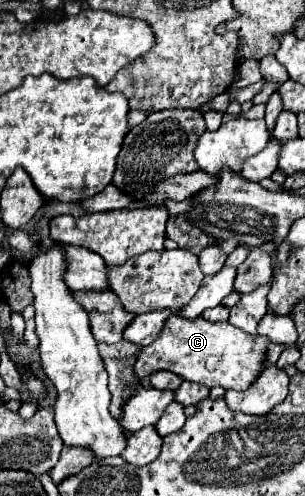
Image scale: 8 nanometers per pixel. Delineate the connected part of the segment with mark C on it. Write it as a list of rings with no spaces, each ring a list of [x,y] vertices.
[[[170,315],[160,337],[142,349],[136,361],[136,375],[140,379],[154,371],[166,369],[180,375],[186,381],[206,387],[224,387],[234,391],[248,389],[264,369],[268,339],[260,343],[248,333],[232,327],[228,321],[206,321],[202,317],[190,321],[178,315]]]

